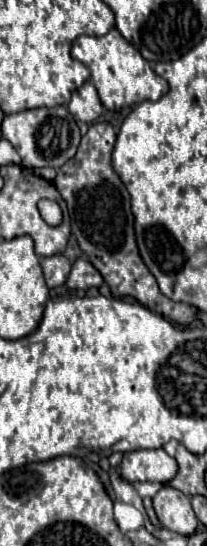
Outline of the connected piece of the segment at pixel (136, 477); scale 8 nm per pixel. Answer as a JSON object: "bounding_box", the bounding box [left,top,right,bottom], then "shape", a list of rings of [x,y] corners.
{"bounding_box":[120,449,178,483],"shape":[[[140,449],[124,453],[120,463],[120,477],[124,481],[152,481],[152,483],[166,483],[178,471],[176,461],[166,455],[164,449]]]}

